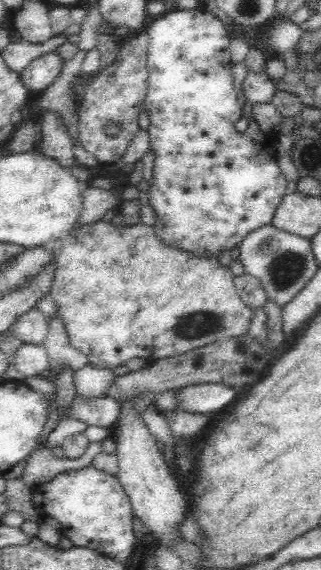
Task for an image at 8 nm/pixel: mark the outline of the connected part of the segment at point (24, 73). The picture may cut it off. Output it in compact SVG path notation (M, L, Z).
M47 53L32 59L24 70L18 72L21 85L27 91L45 90L59 76L63 58Z

